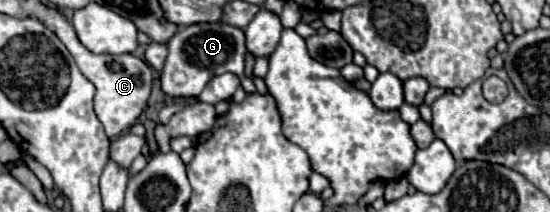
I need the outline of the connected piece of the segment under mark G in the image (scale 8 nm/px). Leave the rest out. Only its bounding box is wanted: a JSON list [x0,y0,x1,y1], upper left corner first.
[161,24,245,98]

